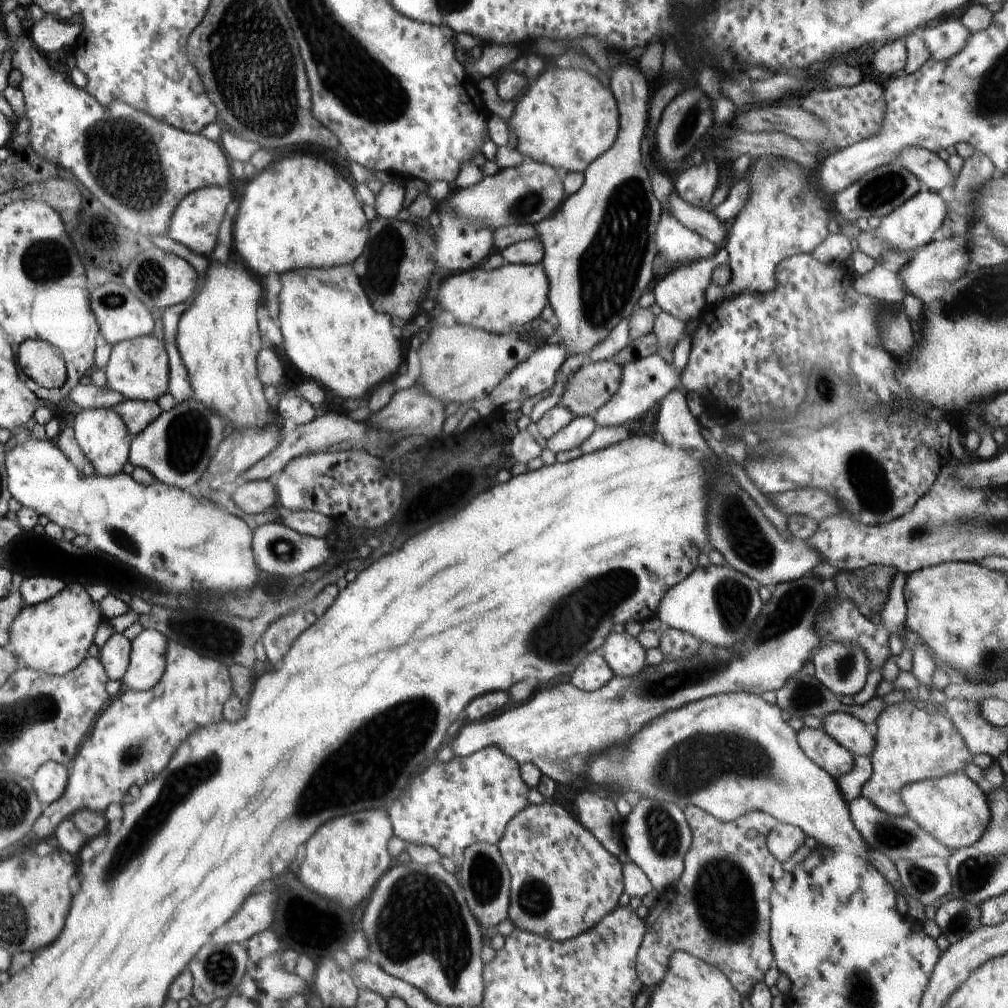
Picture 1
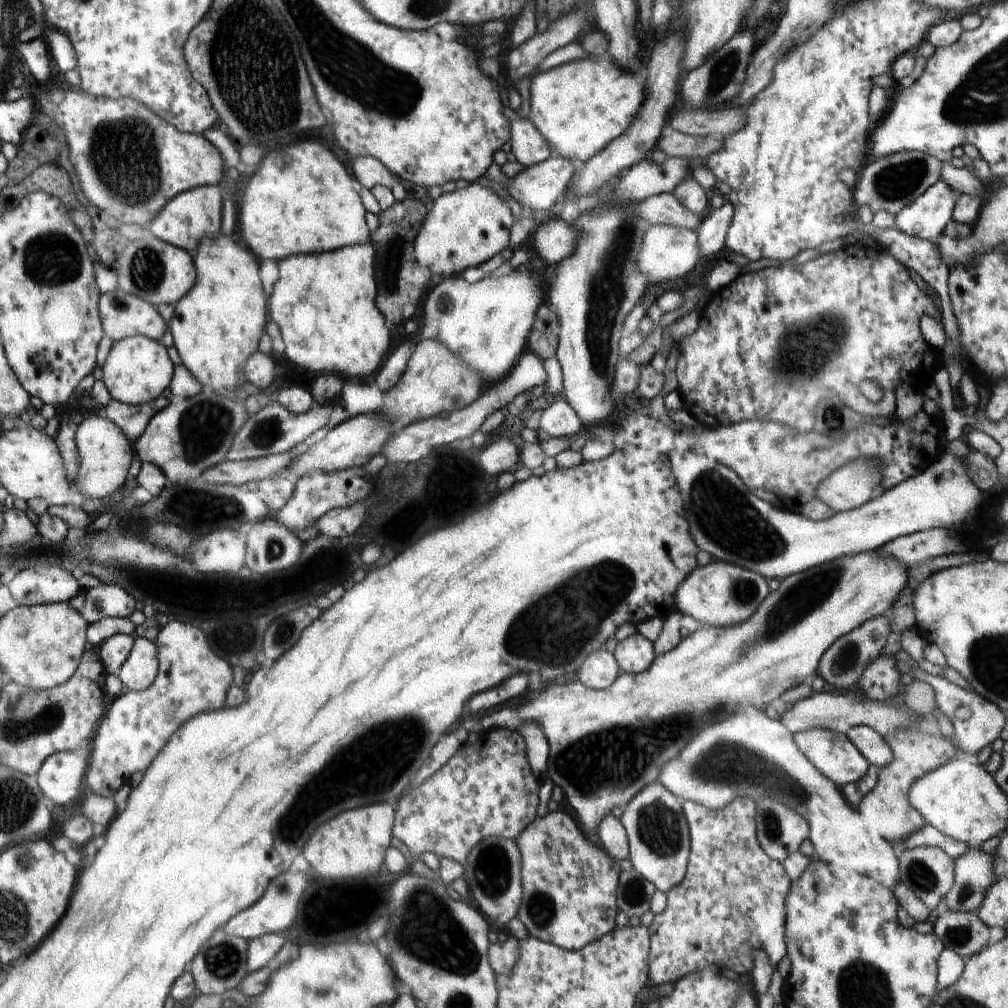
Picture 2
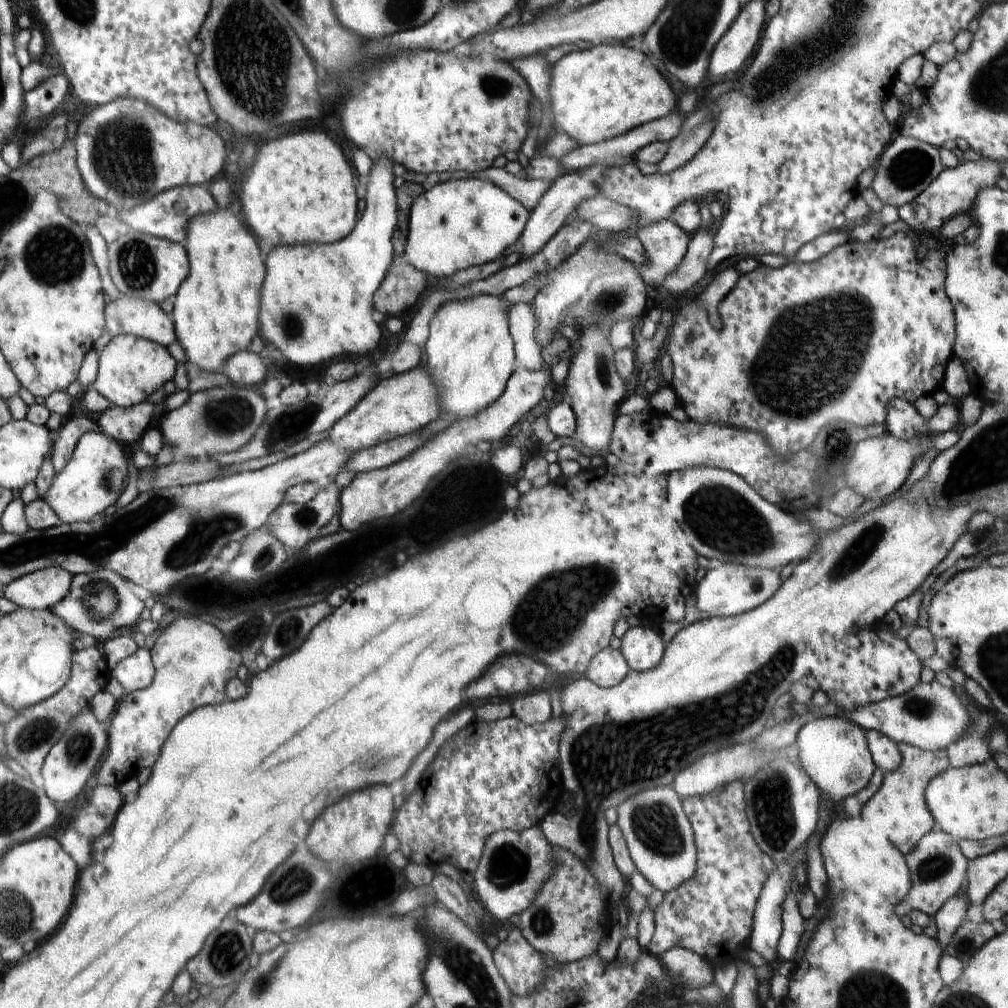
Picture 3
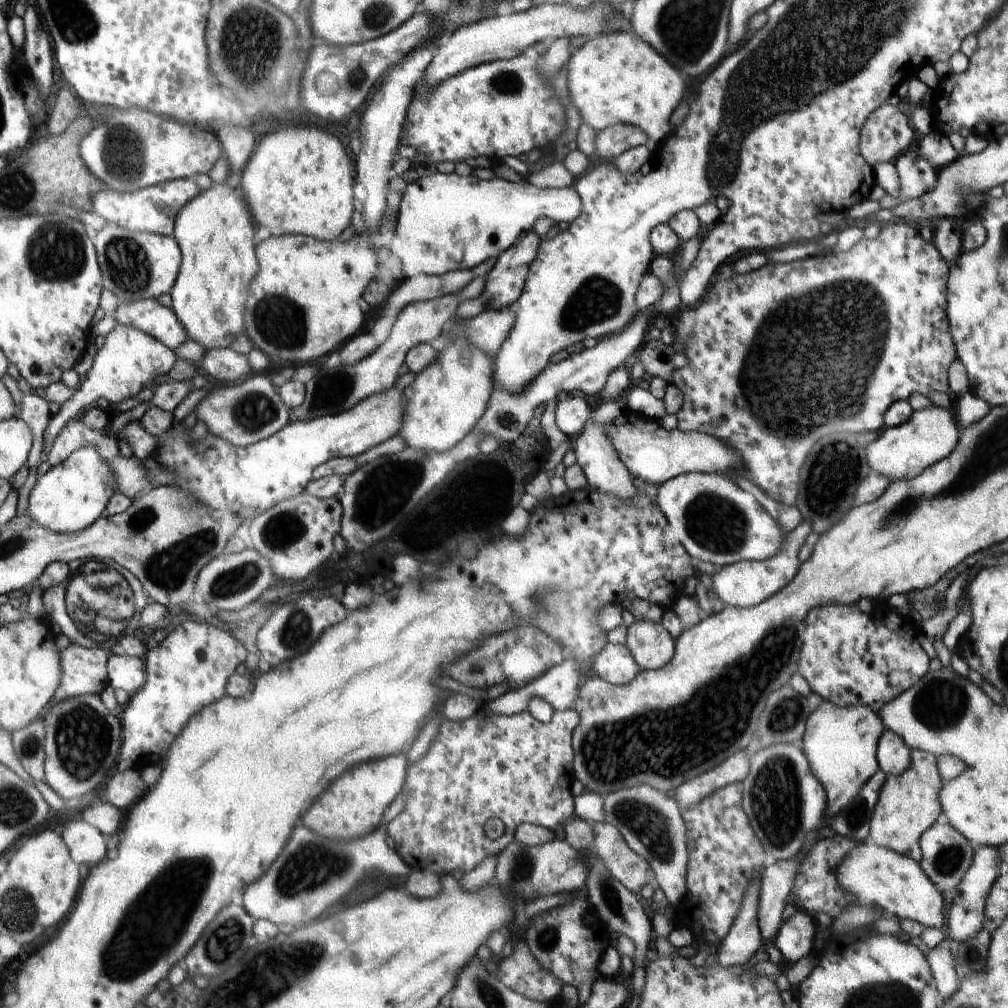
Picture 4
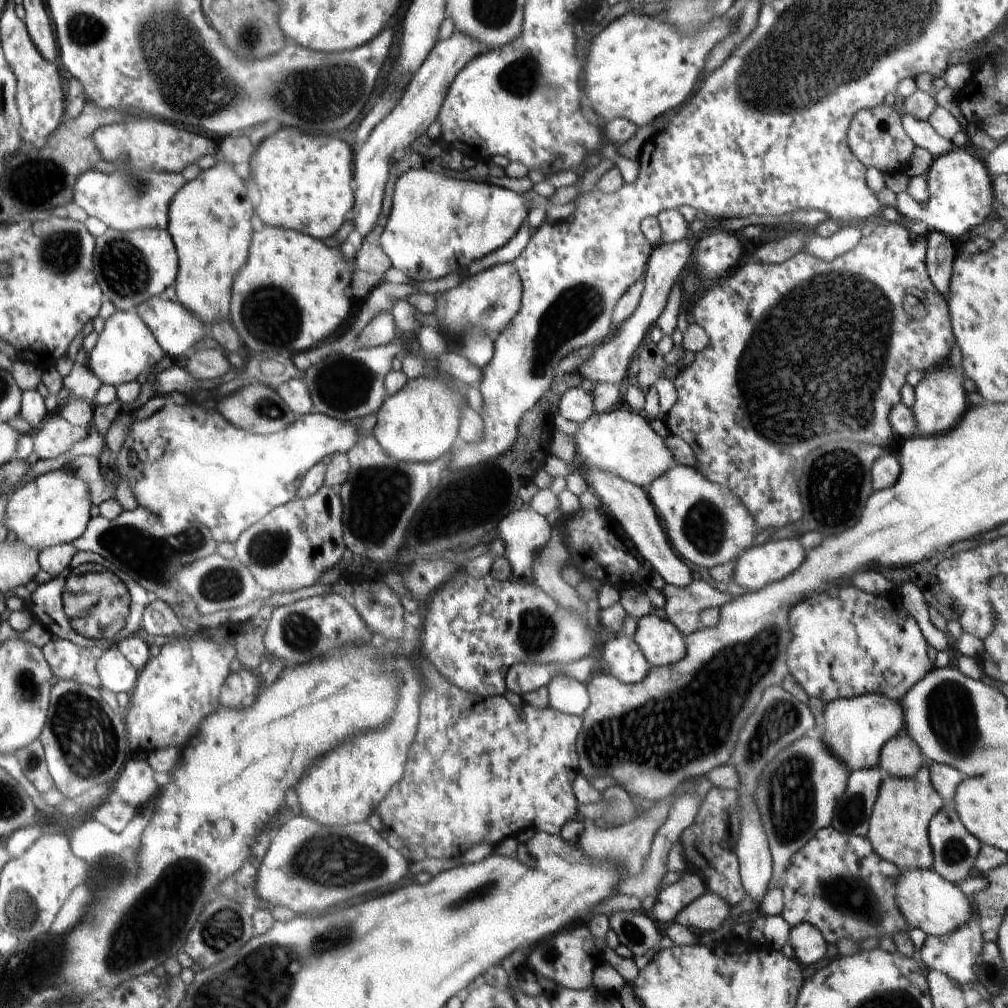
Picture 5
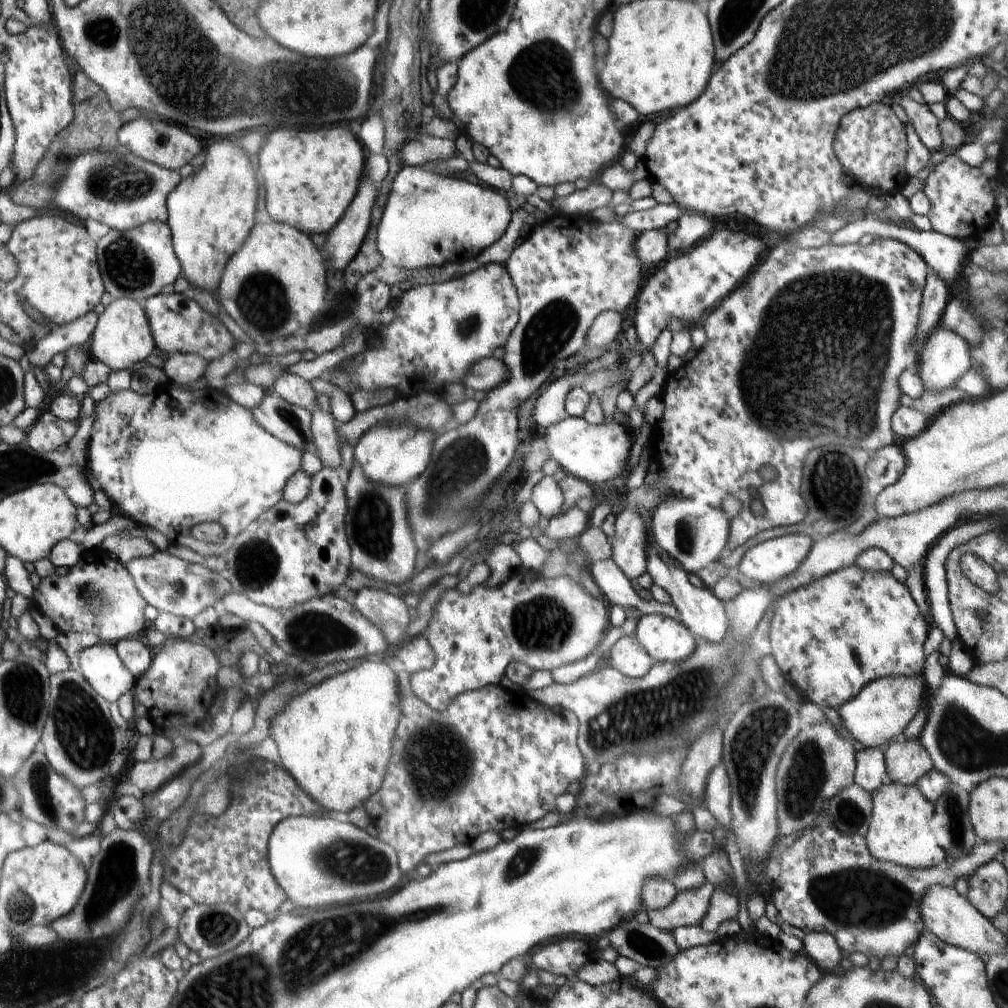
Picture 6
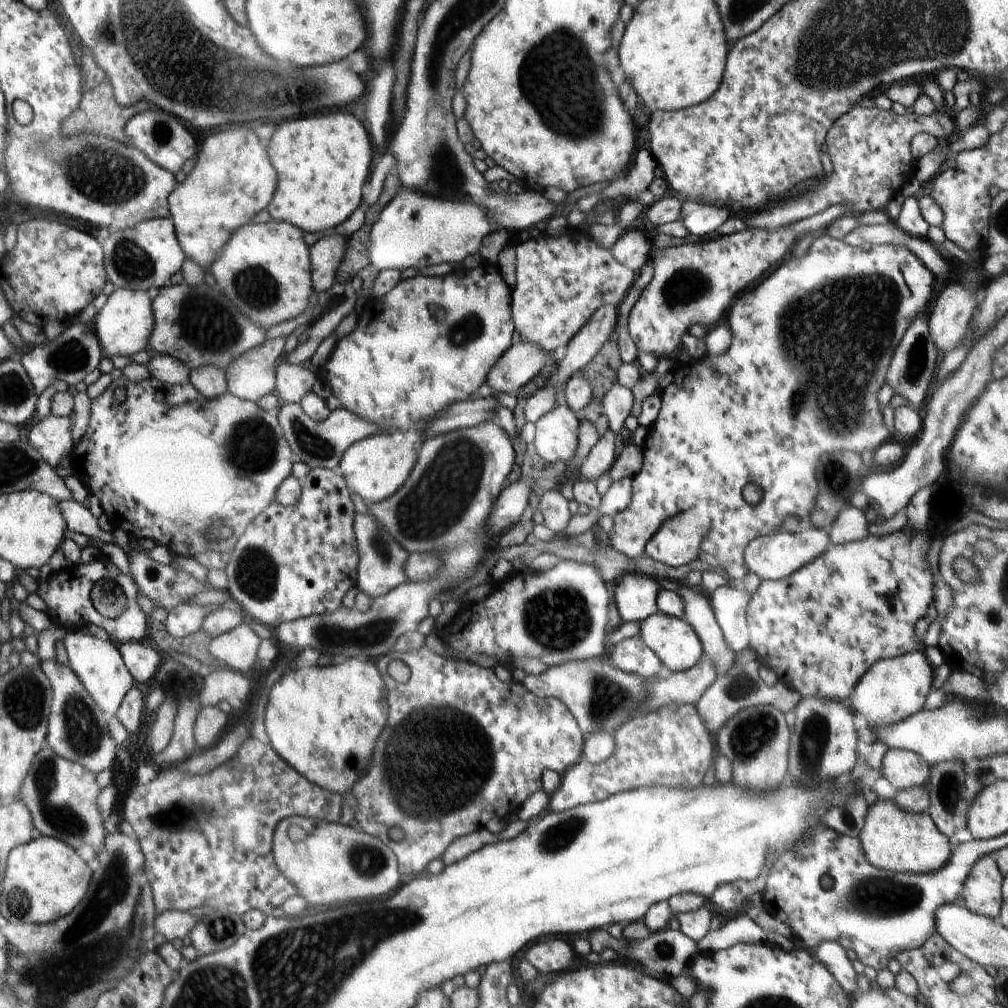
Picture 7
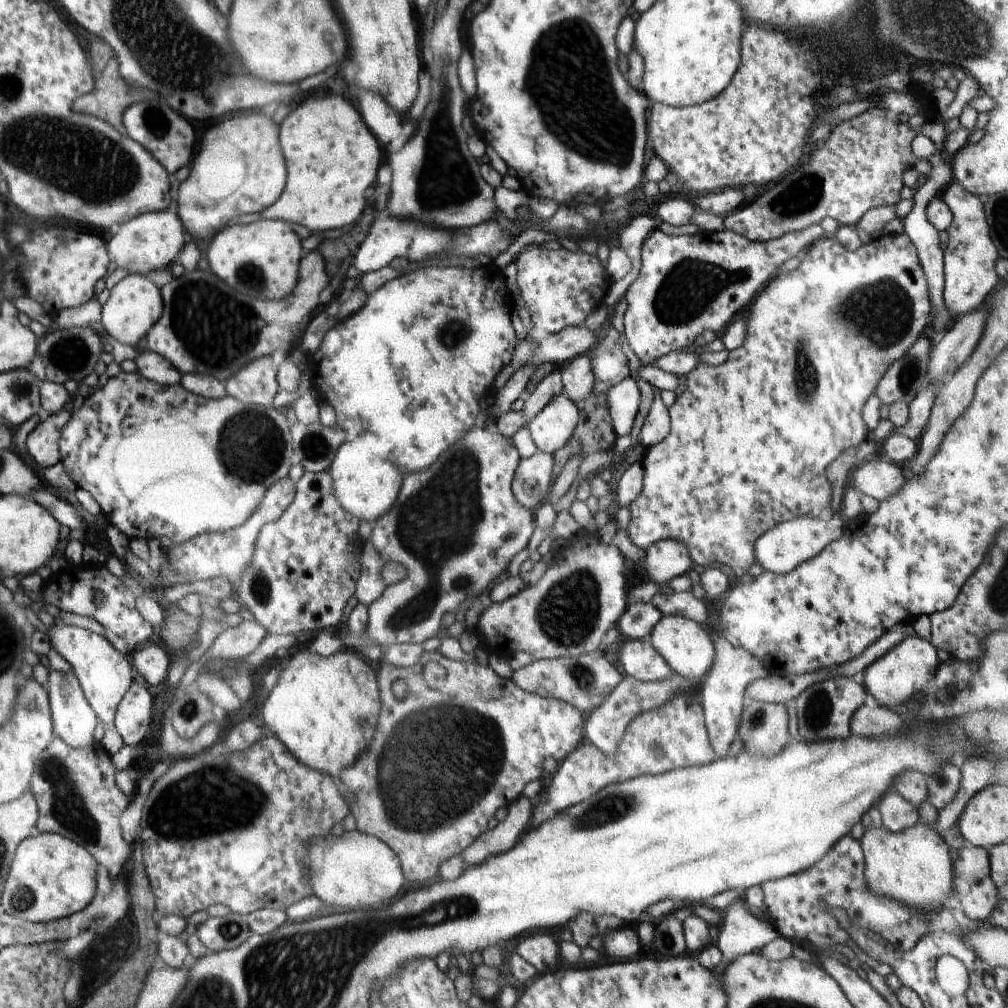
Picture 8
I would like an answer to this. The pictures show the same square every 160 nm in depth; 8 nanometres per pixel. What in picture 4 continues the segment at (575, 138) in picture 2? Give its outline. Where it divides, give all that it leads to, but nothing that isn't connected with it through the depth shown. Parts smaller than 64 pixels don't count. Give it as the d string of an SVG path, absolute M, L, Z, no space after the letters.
M634 30L624 32L602 32L594 38L590 38L584 46L580 46L568 62L568 91L569 99L580 112L583 124L592 126L596 132L600 132L612 124L628 124L638 126L646 132L648 145L654 152L656 144L666 136L672 134L670 117L678 106L678 102L684 96L684 90L688 85L688 79L678 72L678 68L672 66L658 50L654 50L648 42L640 38Z

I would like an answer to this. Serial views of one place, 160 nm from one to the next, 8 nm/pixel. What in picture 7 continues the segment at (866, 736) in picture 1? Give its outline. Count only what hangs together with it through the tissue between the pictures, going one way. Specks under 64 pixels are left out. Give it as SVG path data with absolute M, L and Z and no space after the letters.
M888 749L881 768L897 790L925 786L931 771L930 765L919 754L904 749Z

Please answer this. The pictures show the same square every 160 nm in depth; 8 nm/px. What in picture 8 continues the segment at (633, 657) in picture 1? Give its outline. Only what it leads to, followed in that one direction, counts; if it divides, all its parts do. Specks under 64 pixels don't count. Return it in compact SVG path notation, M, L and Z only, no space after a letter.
M663 616L652 629L650 642L670 665L673 672L690 679L692 684L702 682L707 670L711 667L714 658L714 645L707 626L700 625L689 618L681 616Z

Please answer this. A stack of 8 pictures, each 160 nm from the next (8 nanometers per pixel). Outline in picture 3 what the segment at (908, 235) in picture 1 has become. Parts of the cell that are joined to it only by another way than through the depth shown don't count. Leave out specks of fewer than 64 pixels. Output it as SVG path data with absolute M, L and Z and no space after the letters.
M981 158L979 162L960 161L957 167L943 168L940 175L912 203L908 202L897 210L899 218L917 234L932 234L940 229L949 219L958 214L973 210L976 194L986 187L994 187L1001 177L1000 164Z

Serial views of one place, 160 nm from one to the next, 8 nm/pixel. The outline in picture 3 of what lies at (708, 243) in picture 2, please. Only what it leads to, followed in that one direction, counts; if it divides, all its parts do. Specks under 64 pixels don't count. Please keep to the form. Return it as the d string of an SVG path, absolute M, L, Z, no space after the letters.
M715 228L699 229L691 240L683 262L663 285L669 292L682 293L689 290L707 274L709 259L714 249Z

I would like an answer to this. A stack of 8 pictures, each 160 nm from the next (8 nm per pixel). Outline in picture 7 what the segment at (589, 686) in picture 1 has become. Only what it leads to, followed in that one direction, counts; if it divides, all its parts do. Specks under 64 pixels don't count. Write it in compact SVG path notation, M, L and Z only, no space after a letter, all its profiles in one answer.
M640 635L621 640L612 650L612 666L627 673L652 679L660 670L661 660L644 644Z

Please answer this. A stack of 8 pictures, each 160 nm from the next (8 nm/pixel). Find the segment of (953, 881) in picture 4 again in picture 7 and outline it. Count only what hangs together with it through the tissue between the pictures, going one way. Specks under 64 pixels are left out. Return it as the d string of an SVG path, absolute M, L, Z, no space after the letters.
M954 761L930 766L926 784L930 795L928 814L936 828L949 840L956 830L967 827L967 812L971 800L967 798L964 769Z

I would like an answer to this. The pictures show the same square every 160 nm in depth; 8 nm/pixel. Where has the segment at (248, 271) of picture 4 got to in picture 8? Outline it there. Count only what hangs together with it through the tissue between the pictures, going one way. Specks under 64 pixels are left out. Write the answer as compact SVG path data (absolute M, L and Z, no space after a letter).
M260 112L238 113L210 126L204 134L189 177L178 188L180 222L198 240L212 240L210 232L250 212L263 212L275 204L287 184L287 163L279 141L279 126Z

